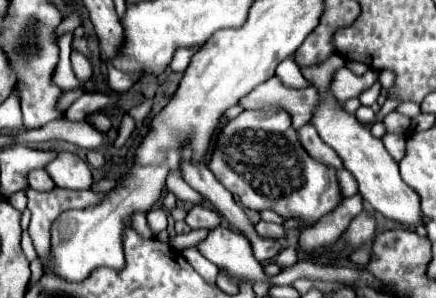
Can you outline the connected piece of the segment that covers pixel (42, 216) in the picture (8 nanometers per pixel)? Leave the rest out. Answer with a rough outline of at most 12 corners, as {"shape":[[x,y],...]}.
{"shape":[[29,189],[29,235],[39,257],[49,255],[51,221],[67,209],[85,209],[99,193]]}

